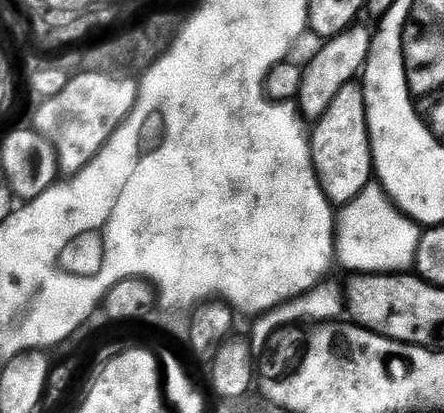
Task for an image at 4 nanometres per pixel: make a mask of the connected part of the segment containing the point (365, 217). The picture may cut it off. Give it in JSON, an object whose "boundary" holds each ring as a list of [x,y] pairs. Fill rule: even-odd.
{"boundary":[[[379,183],[362,187],[349,205],[339,210],[336,223],[336,261],[357,273],[402,273],[416,263],[421,226],[405,217]]]}

